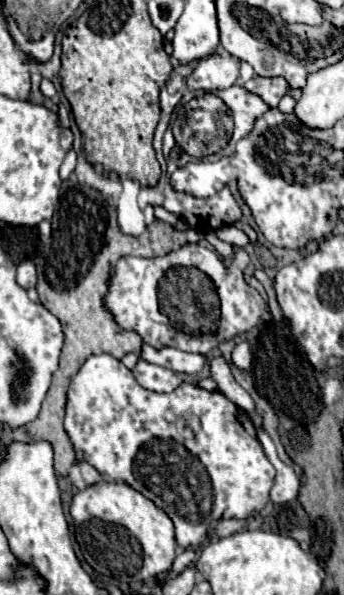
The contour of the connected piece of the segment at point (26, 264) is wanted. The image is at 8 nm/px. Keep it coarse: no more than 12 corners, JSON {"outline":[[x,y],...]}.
{"outline":[[23,261],[17,267],[17,283],[23,289],[37,285],[35,265]]}

